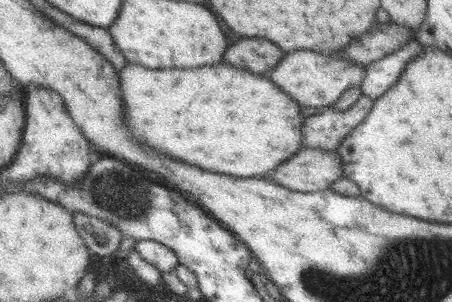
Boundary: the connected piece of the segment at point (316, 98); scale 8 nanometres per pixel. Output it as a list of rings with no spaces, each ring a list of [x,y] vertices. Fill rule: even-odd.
[[[298,50],[282,58],[279,64],[265,74],[276,86],[280,87],[294,102],[300,106],[313,106],[325,108],[335,104],[344,90],[357,86],[360,87],[368,66],[356,64],[336,56],[316,54],[310,50]]]

